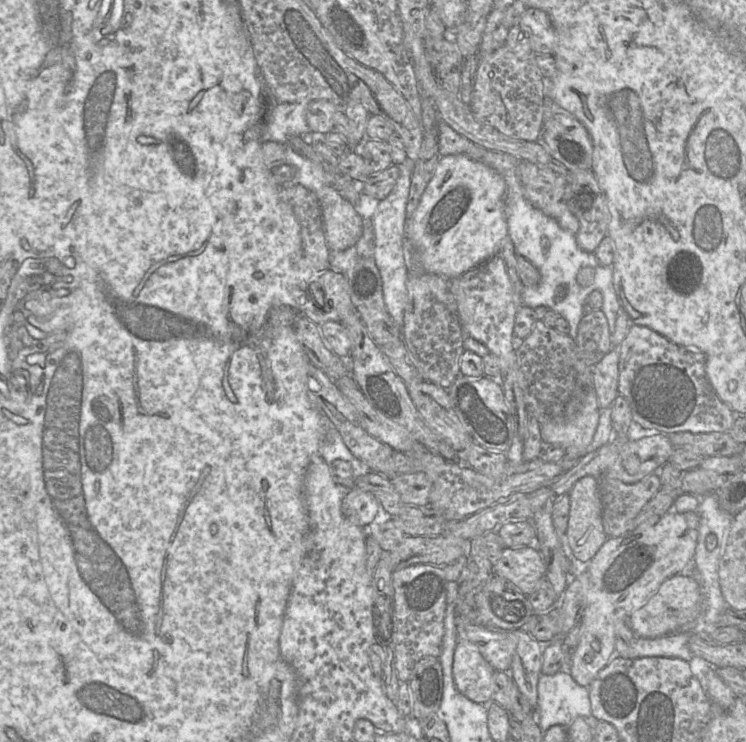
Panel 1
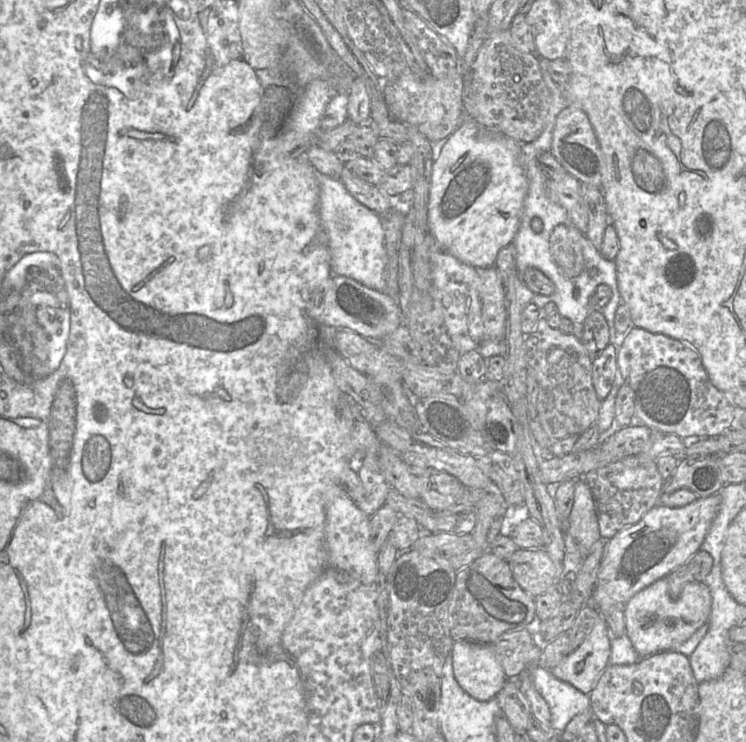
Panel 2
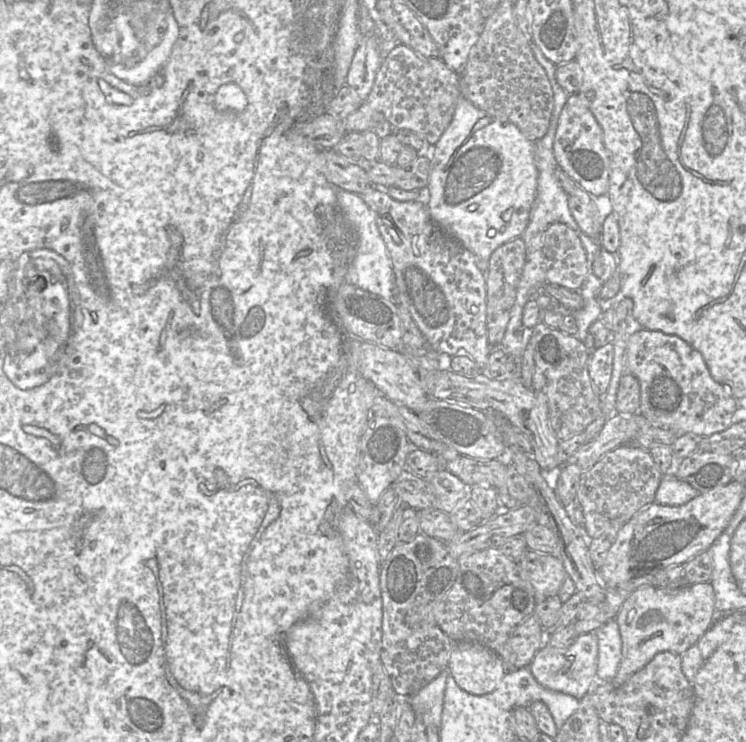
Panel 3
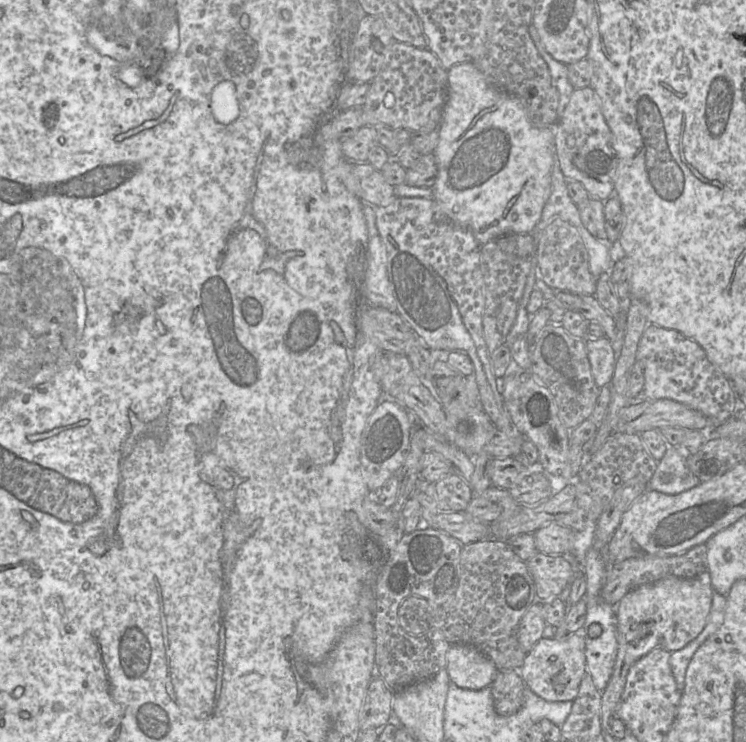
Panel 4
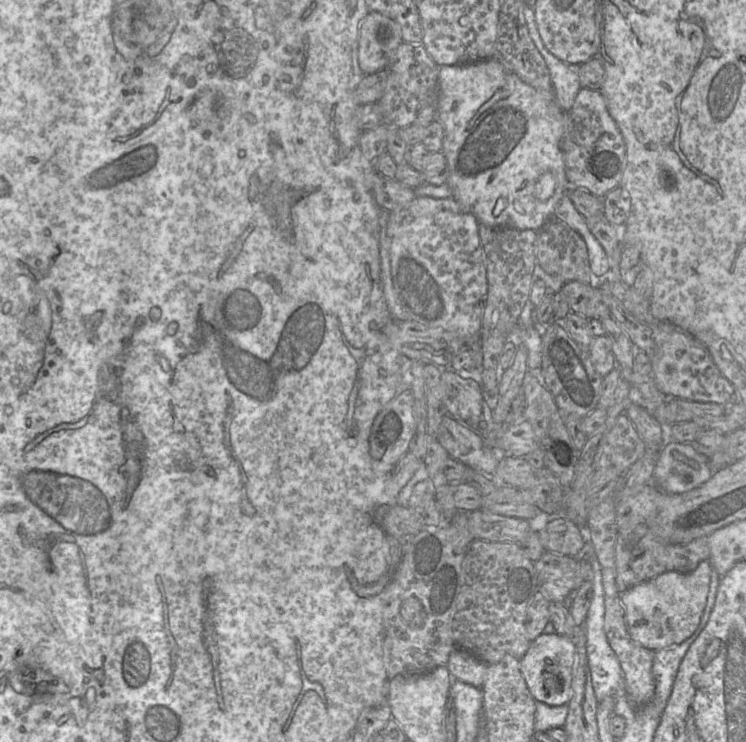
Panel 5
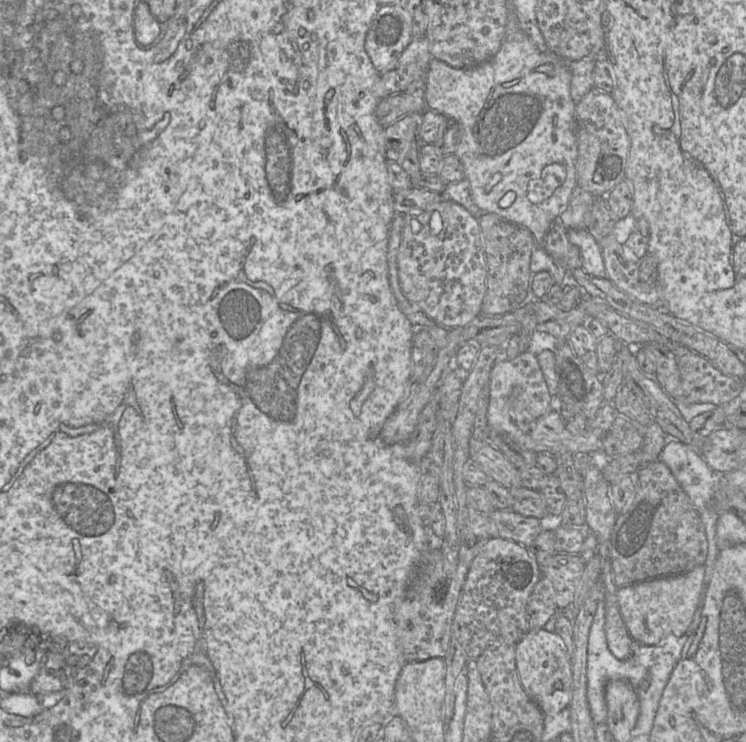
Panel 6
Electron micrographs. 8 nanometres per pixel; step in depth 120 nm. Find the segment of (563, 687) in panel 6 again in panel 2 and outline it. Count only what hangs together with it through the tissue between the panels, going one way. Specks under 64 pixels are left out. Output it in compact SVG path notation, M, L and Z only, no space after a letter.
M601 617L578 648L549 670L559 680L571 684L582 693L589 694L600 674L609 665L610 653L610 633Z

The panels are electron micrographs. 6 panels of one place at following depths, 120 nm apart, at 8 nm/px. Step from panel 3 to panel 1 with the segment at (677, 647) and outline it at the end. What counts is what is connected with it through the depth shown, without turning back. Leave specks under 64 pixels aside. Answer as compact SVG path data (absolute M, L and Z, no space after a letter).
M677 574L665 580L646 604L629 616L628 623L637 637L656 638L694 621L702 610L703 598L698 580L689 574Z

